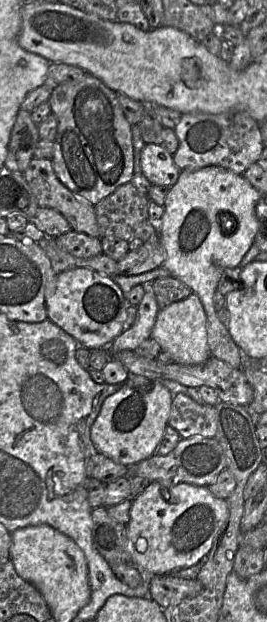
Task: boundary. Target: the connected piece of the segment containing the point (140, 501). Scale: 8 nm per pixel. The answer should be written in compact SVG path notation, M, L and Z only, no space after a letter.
M151 482L133 499L126 535L132 565L146 576L167 575L190 568L206 558L212 545L221 535L229 517L227 501L215 497L208 487L179 483L167 490L158 482Z

